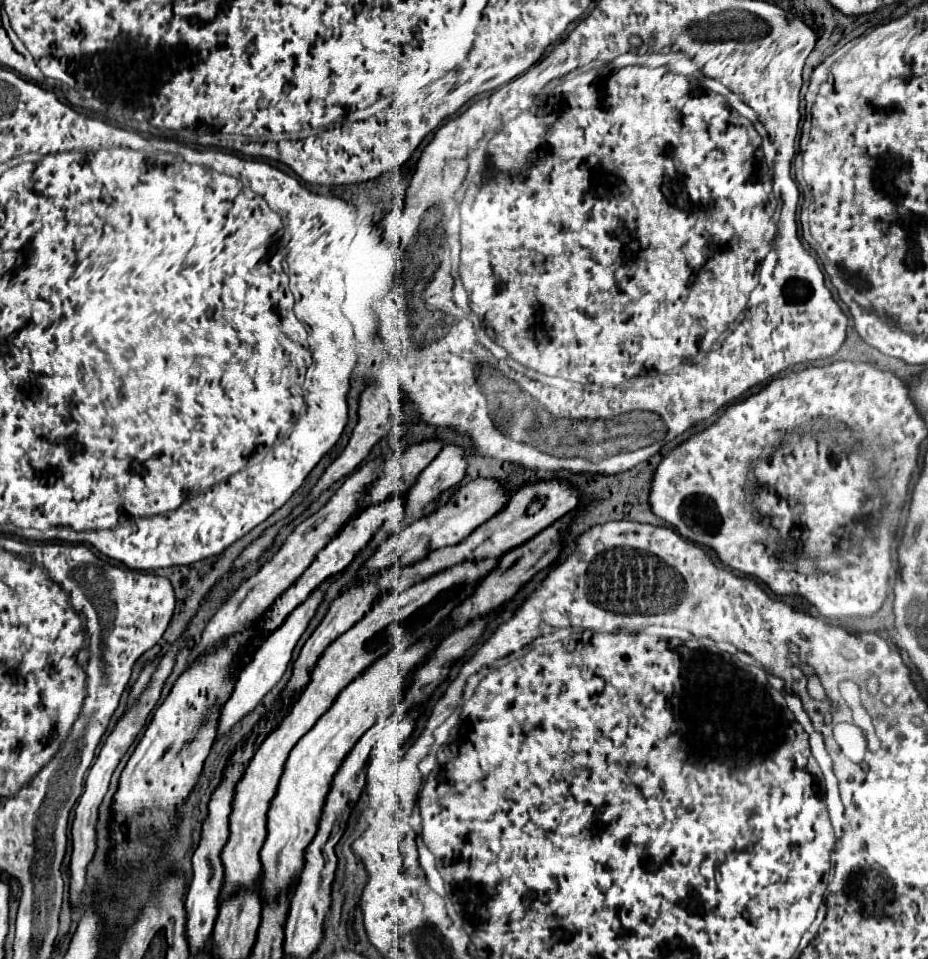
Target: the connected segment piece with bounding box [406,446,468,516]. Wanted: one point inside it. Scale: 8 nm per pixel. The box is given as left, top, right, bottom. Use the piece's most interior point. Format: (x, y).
(448, 468)

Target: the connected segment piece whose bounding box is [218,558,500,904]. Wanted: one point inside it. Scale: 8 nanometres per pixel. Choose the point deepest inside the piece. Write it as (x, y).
(397, 620)

